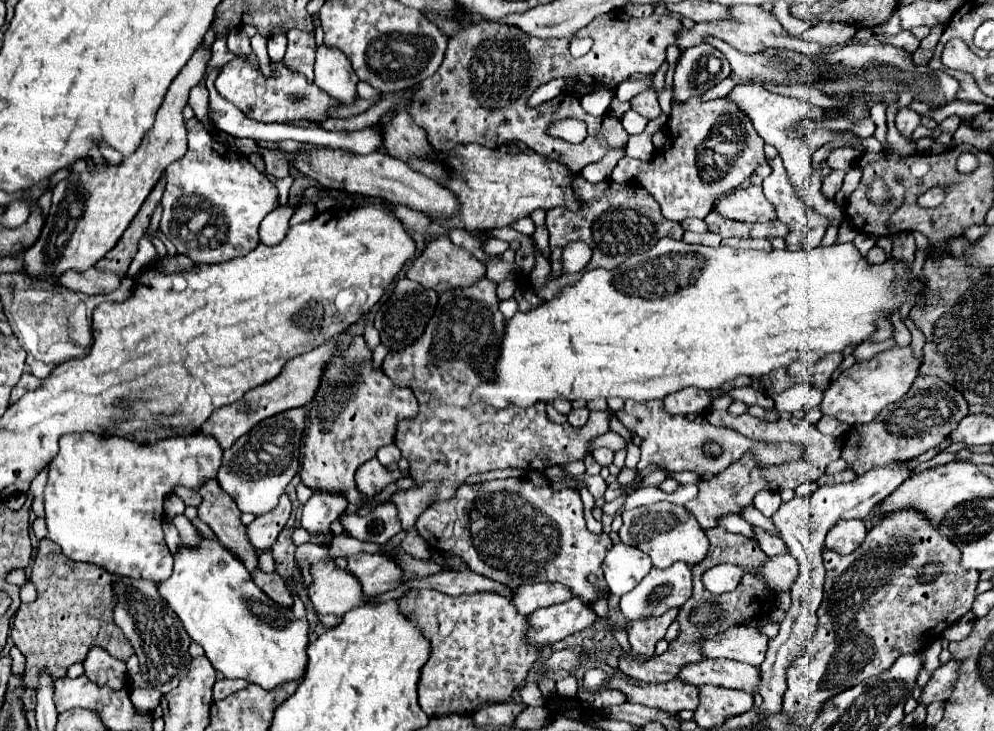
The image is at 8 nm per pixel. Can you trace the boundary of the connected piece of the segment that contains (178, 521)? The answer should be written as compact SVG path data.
M184 515L174 517L174 525L176 525L178 533L180 533L182 545L188 547L188 549L196 549L196 547L200 547L202 537L200 537L198 529L196 529Z

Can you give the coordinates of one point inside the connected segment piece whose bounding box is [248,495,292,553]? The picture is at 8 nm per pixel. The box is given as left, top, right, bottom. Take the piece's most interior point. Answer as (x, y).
(262, 532)

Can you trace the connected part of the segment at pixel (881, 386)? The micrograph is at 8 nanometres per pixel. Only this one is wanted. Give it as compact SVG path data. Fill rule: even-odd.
M894 347L890 351L882 351L882 355L876 355L874 359L862 361L852 365L850 369L844 369L836 381L830 383L830 387L824 391L822 399L822 413L834 415L838 421L844 421L848 425L856 423L868 423L872 421L886 405L896 403L902 399L912 381L918 375L920 359L914 355L912 347Z

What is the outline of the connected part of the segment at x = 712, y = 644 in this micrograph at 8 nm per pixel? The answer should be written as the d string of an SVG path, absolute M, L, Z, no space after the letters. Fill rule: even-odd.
M730 627L712 639L700 641L700 651L708 659L734 659L760 667L768 647L768 637L760 635L756 627Z

